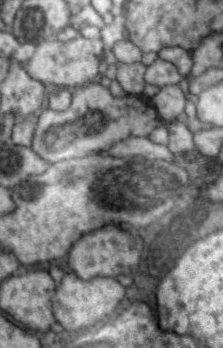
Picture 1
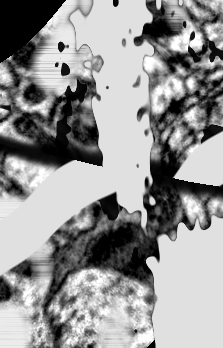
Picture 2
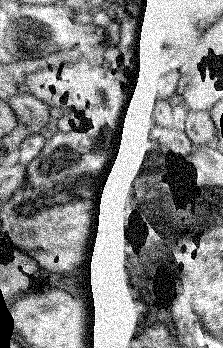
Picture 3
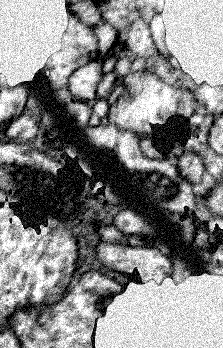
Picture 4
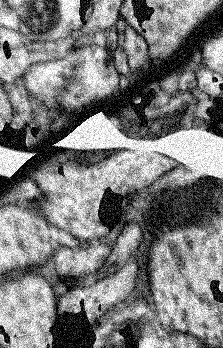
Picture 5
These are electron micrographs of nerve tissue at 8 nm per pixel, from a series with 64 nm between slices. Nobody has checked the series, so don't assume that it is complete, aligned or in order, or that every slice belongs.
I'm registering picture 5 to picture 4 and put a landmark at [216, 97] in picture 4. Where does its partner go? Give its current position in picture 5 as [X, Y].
[4, 70]

